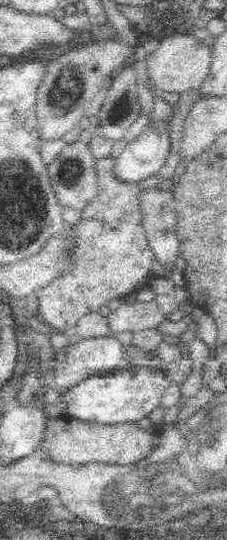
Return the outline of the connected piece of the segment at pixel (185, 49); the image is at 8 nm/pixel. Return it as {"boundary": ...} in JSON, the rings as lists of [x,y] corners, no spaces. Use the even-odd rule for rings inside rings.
{"boundary":[[[168,33],[168,37],[161,40],[153,54],[147,58],[147,69],[149,77],[153,79],[158,90],[182,93],[201,87],[206,79],[211,64],[210,45],[204,44],[202,40],[195,38],[192,33],[177,34]]]}

